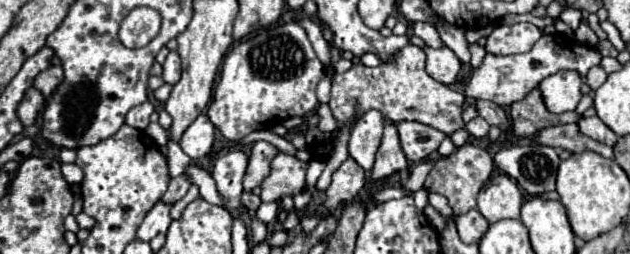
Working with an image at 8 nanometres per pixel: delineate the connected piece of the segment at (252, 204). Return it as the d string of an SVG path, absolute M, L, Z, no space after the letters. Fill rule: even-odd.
M242 191L242 197L240 197L240 201L242 201L242 205L246 207L246 209L250 209L250 211L256 211L258 207L260 207L260 197L258 195L254 195L252 191Z

